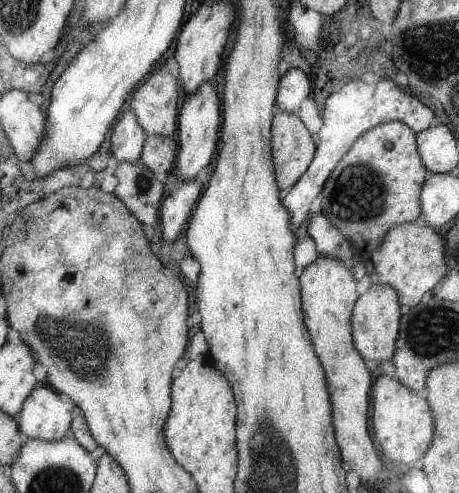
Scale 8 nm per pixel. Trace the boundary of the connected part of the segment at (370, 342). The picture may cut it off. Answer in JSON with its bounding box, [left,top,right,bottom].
[351,284,400,362]

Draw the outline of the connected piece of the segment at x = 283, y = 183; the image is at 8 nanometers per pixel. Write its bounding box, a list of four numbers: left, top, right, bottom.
[272,112,314,190]

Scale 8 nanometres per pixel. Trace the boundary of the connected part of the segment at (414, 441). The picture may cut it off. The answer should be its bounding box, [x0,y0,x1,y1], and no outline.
[372,375,434,465]

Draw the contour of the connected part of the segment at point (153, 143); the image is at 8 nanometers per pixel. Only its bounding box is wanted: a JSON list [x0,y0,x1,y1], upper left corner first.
[140,135,176,174]

